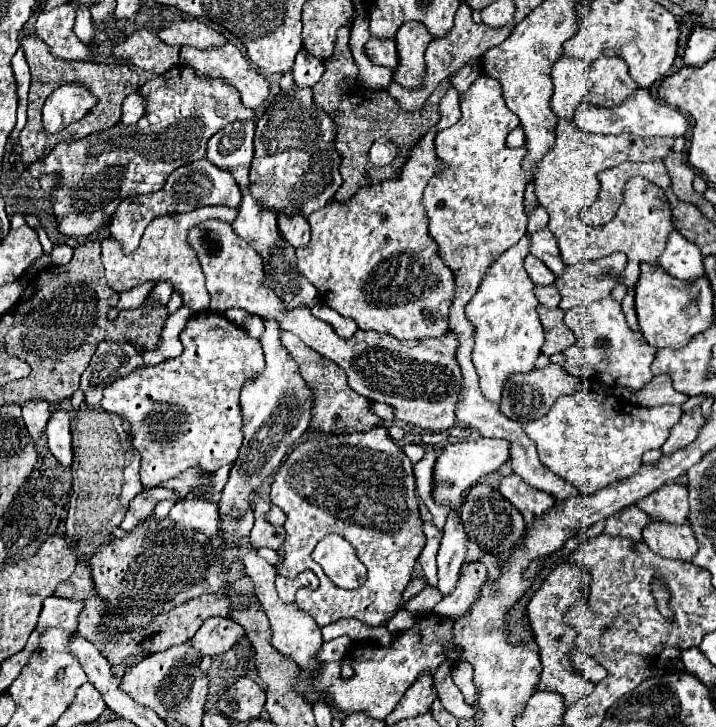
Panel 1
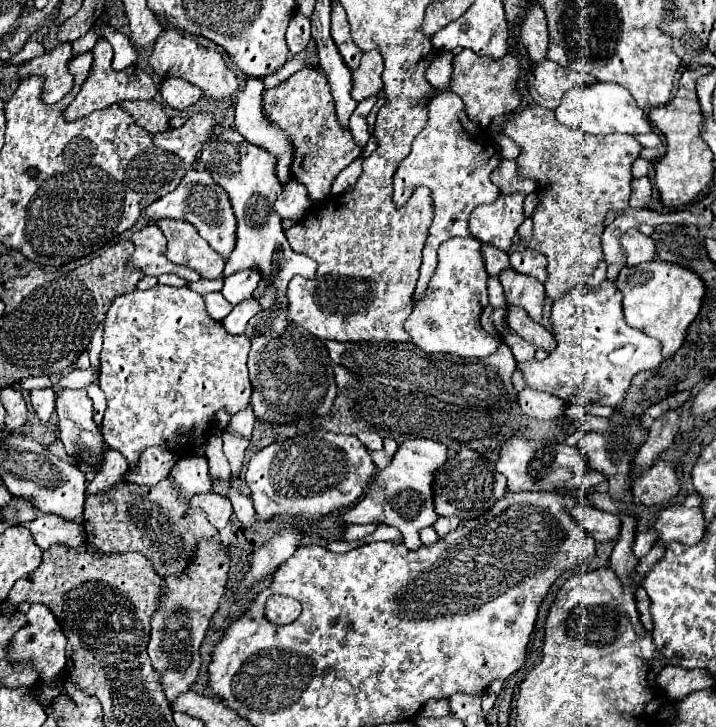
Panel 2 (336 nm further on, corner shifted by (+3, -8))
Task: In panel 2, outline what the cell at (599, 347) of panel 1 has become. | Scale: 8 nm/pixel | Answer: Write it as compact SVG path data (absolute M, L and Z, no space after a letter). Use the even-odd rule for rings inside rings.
M605 280L601 288L593 290L591 286L577 286L571 292L567 292L563 298L553 302L549 322L553 326L553 336L557 340L557 348L544 360L531 359L525 364L519 364L519 370L525 374L525 380L531 388L551 392L559 398L563 398L569 404L603 404L603 406L617 406L627 396L627 390L631 386L631 380L635 374L643 370L655 370L661 362L661 344L643 334L641 330L635 330L627 326L623 318L621 308L621 292L615 288L613 282Z

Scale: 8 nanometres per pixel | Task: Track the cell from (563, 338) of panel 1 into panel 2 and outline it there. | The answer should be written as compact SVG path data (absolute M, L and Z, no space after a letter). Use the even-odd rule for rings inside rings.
M511 306L509 310L509 326L527 342L531 342L535 348L545 350L547 354L555 350L555 338L553 334L543 328L541 324L533 322L529 318L529 314L525 314L525 310L521 310L521 306Z

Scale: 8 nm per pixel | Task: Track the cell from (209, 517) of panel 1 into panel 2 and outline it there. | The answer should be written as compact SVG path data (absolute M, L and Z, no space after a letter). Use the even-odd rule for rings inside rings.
M209 492L209 494L199 494L199 496L191 498L189 512L191 514L205 512L207 514L207 520L217 530L223 530L229 524L229 516L233 512L233 506L231 506L231 502L227 498L215 494L215 492Z

